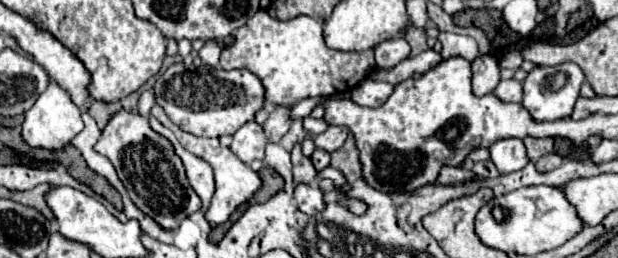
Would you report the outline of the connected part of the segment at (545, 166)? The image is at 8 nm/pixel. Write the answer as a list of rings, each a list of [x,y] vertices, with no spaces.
[[[550,153],[550,155],[544,155],[544,157],[536,163],[536,171],[540,171],[540,173],[552,171],[552,169],[560,167],[560,163],[562,163],[562,157],[556,155],[556,153]]]

